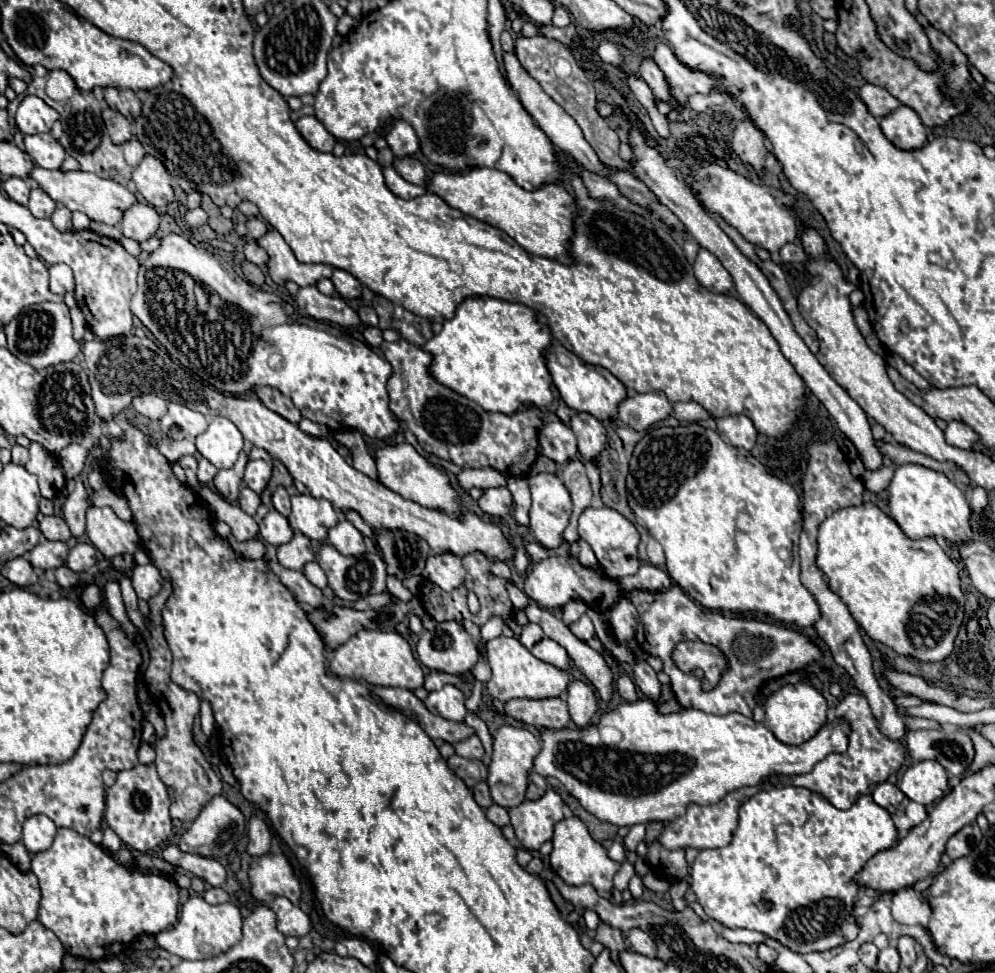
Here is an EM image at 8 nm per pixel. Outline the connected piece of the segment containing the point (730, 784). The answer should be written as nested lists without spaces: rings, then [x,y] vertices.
[[[638,698],[636,702],[622,702],[612,712],[606,712],[606,726],[622,732],[618,744],[604,744],[600,738],[598,724],[586,728],[538,728],[542,750],[534,758],[534,770],[542,776],[554,776],[560,784],[586,808],[590,814],[598,816],[602,822],[616,826],[634,826],[648,822],[670,822],[686,812],[690,802],[700,806],[720,802],[726,792],[738,790],[742,786],[756,786],[768,776],[784,774],[796,776],[806,774],[832,752],[846,752],[848,748],[848,724],[844,720],[834,720],[826,724],[814,738],[800,746],[788,746],[776,740],[776,736],[760,722],[746,718],[738,712],[716,716],[706,714],[696,708],[684,708],[672,714],[660,714],[650,698]]]

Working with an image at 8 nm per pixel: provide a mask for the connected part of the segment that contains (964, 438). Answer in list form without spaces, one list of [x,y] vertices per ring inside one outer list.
[[[948,422],[944,436],[950,446],[962,448],[962,450],[972,450],[978,442],[978,434],[970,426],[966,426],[964,422]]]

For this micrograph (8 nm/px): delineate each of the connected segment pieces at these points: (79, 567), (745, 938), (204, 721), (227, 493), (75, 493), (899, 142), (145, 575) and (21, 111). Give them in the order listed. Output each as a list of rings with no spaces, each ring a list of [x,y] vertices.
[[[78,542],[70,550],[68,560],[66,560],[66,566],[74,572],[86,572],[94,564],[96,564],[96,548],[92,544],[84,544],[84,542]]]
[[[720,924],[720,934],[731,943],[745,943],[745,944],[760,944],[764,943],[774,949],[777,949],[779,943],[774,939],[747,929],[731,930],[724,925]]]
[[[201,701],[199,716],[201,719],[200,723],[202,731],[205,734],[207,740],[209,740],[215,729],[215,720],[211,704],[208,701]]]
[[[246,450],[240,452],[236,464],[228,470],[220,470],[214,478],[214,490],[228,500],[230,504],[238,504],[238,490],[242,484],[242,476],[244,476],[244,466],[246,466],[248,458],[246,458]]]
[[[76,480],[74,490],[68,494],[62,512],[64,512],[64,520],[72,532],[72,536],[82,536],[86,532],[86,510],[90,506],[90,496],[86,486],[82,484],[82,480]]]
[[[900,106],[884,116],[880,120],[880,128],[884,136],[900,150],[918,150],[926,144],[926,128],[918,114],[908,106]]]
[[[154,564],[136,566],[132,570],[132,586],[134,586],[138,598],[142,598],[142,600],[150,600],[152,596],[156,596],[162,590],[162,582],[164,582],[164,578]]]
[[[28,94],[18,106],[16,126],[24,134],[40,134],[40,132],[50,132],[52,124],[58,118],[60,114],[54,108],[50,108],[42,98]]]

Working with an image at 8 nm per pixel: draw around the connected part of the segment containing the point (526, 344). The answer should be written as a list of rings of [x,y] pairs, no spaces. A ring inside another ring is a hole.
[[[484,296],[484,298],[464,298],[456,308],[454,318],[446,320],[440,334],[432,336],[422,348],[432,354],[430,376],[434,376],[434,380],[438,380],[442,386],[466,396],[468,400],[474,400],[488,412],[512,414],[524,404],[534,404],[540,408],[552,402],[550,392],[552,378],[544,362],[544,350],[550,346],[550,342],[552,342],[550,328],[538,322],[536,312],[532,308]]]

